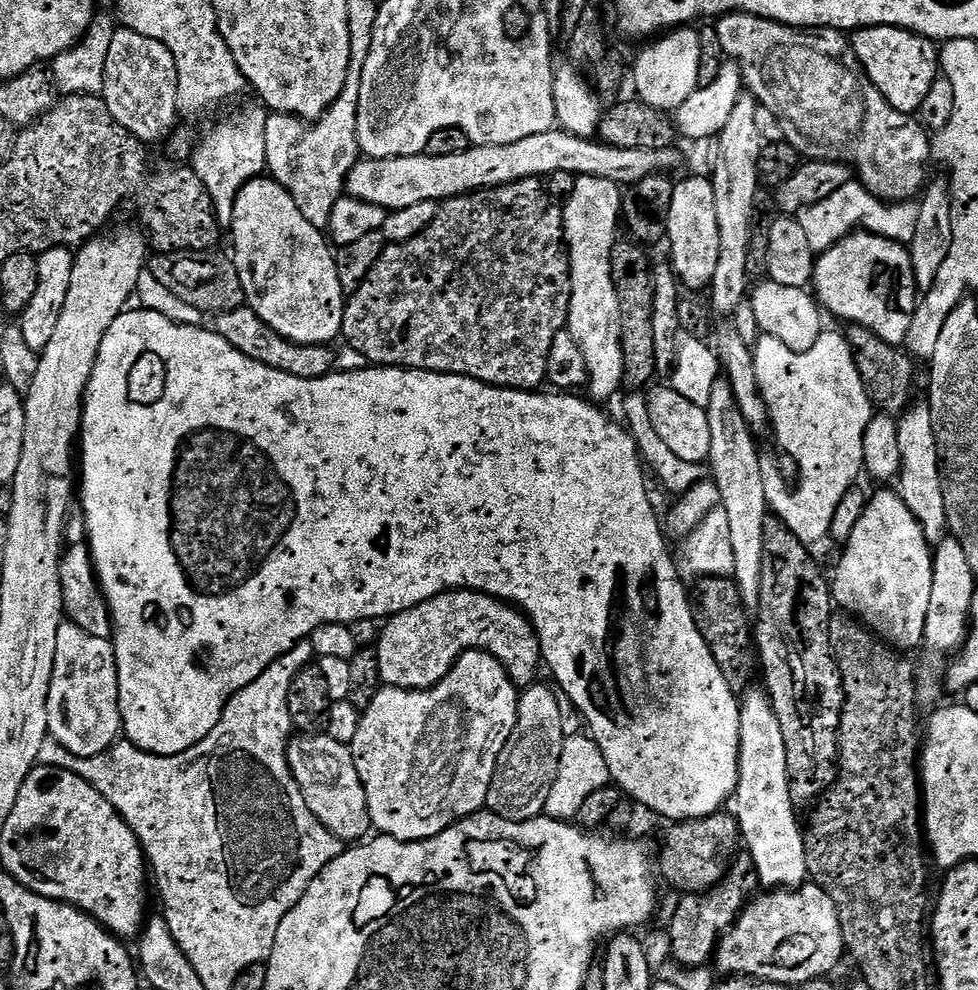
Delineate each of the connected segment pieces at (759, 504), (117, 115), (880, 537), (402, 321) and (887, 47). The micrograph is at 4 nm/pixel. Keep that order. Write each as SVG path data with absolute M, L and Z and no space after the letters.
M720 378L713 386L706 411L710 422L710 454L707 463L710 465L711 479L715 480L721 491L720 507L726 510L726 519L730 521L730 544L734 546L734 579L740 588L744 607L756 610L760 607L764 527L770 519L764 481L766 464L765 461L760 461L760 452L756 449L757 437L742 414L732 393L732 385L727 379Z
M117 27L107 55L106 77L101 92L114 120L145 144L163 141L178 120L177 96L177 63L170 50L162 42L138 34L132 28Z
M899 491L880 492L865 506L864 513L857 518L848 536L848 545L836 564L836 577L833 575L830 580L833 601L893 648L908 650L904 648L921 647L924 644L926 610L929 609L931 587L934 585L933 551L923 526L906 506Z
M543 179L519 180L513 184L503 184L497 188L483 188L481 192L467 196L455 196L453 200L446 200L440 204L438 214L430 226L422 229L417 236L410 238L401 244L388 244L385 247L382 258L374 262L374 270L358 286L358 290L347 297L344 305L344 330L343 339L348 339L348 344L360 356L365 356L367 363L372 366L383 366L385 368L415 368L418 372L444 372L447 376L468 376L483 384L492 384L496 388L519 388L521 390L536 390L543 385L548 378L548 359L550 358L550 346L554 346L554 334L565 331L568 323L568 311L570 310L570 298L572 297L572 263L568 260L568 241L564 239L564 210L557 201L552 199L548 192L547 183Z
M889 24L859 29L850 43L870 82L874 82L886 102L890 102L890 106L899 112L919 113L926 94L930 94L930 86L934 86L941 71L937 45L919 32L892 28Z

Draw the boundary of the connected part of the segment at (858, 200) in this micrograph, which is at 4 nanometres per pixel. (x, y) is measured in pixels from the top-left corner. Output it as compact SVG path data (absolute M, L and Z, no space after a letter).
M859 182L842 186L830 198L818 202L813 208L799 213L798 219L812 249L819 253L832 248L842 238L851 236L857 230L872 232L875 236L884 236L887 240L911 242L914 238L917 205L912 202L889 202L875 196L871 190Z

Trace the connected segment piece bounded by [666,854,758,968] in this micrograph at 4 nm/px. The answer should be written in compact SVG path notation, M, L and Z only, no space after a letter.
M740 854L733 860L727 874L713 888L699 894L681 895L674 918L666 924L668 940L672 943L671 959L686 968L705 967L715 957L724 933L732 929L743 912L746 901L757 891L755 888L758 888L758 881L754 875L752 857Z

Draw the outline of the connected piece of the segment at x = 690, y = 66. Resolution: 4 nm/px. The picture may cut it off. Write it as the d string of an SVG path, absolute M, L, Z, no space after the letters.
M681 26L661 35L652 43L656 42L637 58L636 68L634 64L635 95L645 104L671 113L680 108L682 102L686 102L686 98L690 98L690 94L694 94L700 87L700 34L695 27Z

